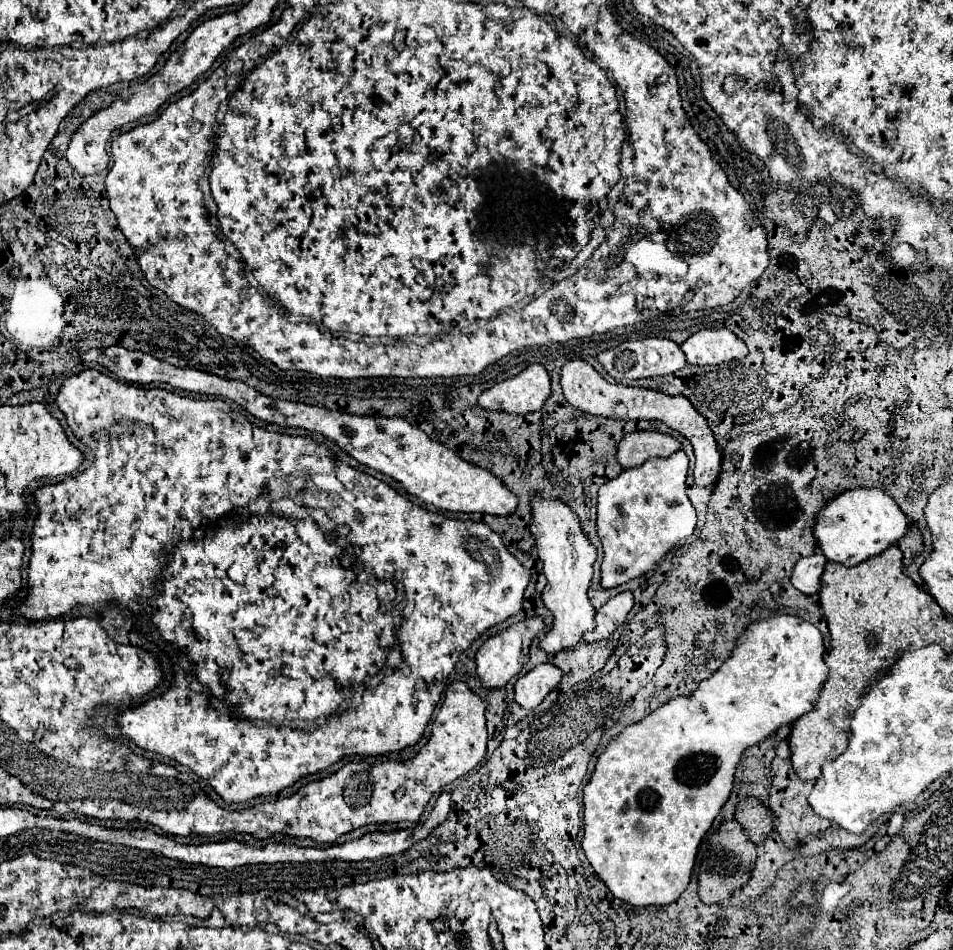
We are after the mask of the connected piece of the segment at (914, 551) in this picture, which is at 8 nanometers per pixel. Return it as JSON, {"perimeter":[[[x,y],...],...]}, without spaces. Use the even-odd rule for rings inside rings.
{"perimeter":[[[912,525],[908,529],[908,533],[898,541],[898,547],[900,547],[900,551],[904,553],[906,559],[914,559],[924,549],[924,545],[922,545],[922,533]]]}

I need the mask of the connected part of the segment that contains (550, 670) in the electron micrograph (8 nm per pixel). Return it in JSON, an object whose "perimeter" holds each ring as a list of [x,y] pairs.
{"perimeter":[[[546,663],[538,665],[526,675],[522,675],[514,685],[514,699],[524,709],[534,709],[542,703],[542,699],[558,687],[562,679],[562,671],[558,667]]]}

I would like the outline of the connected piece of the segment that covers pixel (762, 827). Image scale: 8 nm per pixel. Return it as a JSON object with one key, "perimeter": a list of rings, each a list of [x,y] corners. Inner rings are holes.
{"perimeter":[[[758,797],[740,799],[734,817],[738,823],[742,823],[748,839],[754,845],[762,845],[766,835],[774,829],[774,815]]]}

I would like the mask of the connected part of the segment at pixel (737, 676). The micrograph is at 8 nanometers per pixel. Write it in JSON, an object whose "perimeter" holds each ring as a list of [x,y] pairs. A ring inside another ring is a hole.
{"perimeter":[[[772,615],[768,619],[750,623],[744,633],[736,639],[734,649],[730,651],[730,657],[722,663],[722,667],[714,673],[714,679],[706,679],[700,683],[700,687],[694,691],[692,697],[676,697],[670,703],[658,707],[656,711],[652,711],[650,715],[646,715],[642,721],[628,725],[620,735],[616,735],[608,747],[604,749],[604,753],[598,757],[596,761],[596,769],[588,781],[588,785],[584,787],[584,839],[582,839],[582,851],[586,855],[586,859],[590,861],[594,873],[604,881],[604,885],[610,889],[610,893],[616,899],[622,899],[634,907],[648,907],[648,905],[668,905],[674,903],[682,891],[688,887],[690,883],[690,875],[694,869],[694,861],[696,861],[696,853],[698,853],[698,845],[702,841],[702,837],[706,835],[706,831],[710,829],[714,817],[720,813],[724,801],[728,799],[730,791],[732,791],[732,781],[734,781],[734,771],[736,771],[736,763],[740,761],[740,755],[744,753],[746,747],[756,745],[758,741],[766,739],[768,735],[772,735],[776,729],[780,729],[782,725],[790,725],[796,719],[800,719],[804,713],[814,709],[814,703],[820,695],[820,689],[824,685],[828,677],[828,667],[824,663],[824,641],[820,631],[810,623],[804,621],[802,617],[794,617],[794,615]],[[636,825],[644,825],[646,833],[640,835]]]}

